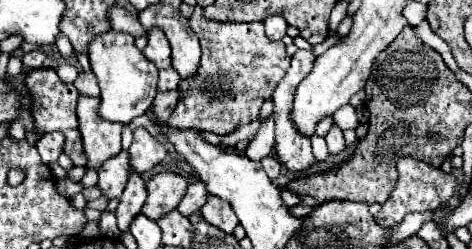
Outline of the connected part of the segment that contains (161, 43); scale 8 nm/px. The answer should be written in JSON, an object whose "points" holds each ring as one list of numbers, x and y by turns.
{"points":[[154,28,152,32,148,32,148,44,144,48,144,56,150,62,154,62,158,70,170,68,170,44,162,30]]}

